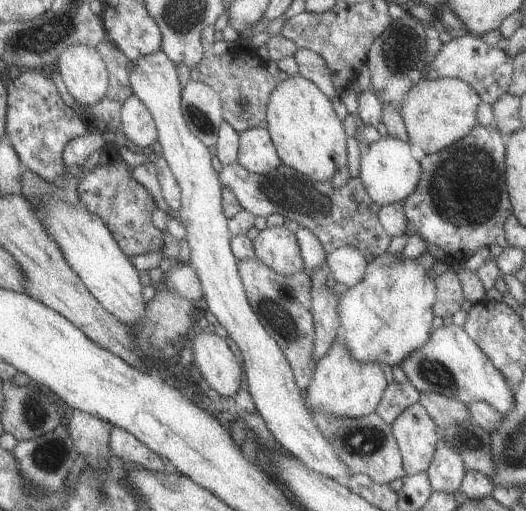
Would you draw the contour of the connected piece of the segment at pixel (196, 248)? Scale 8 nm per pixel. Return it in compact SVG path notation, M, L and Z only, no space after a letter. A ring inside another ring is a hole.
M157 50L130 61L128 82L135 96L148 109L156 127L156 141L161 146L162 159L166 161L180 191L179 222L186 229L185 241L190 249L189 267L197 275L202 289L202 309L209 311L217 323L237 345L245 385L254 403L256 413L264 421L268 435L273 435L279 445L297 458L308 470L334 480L344 480L347 468L328 441L312 422L310 413L296 388L290 365L277 342L269 337L249 305L240 277L237 259L231 253L227 218L221 207L222 185L218 173L211 166L212 155L189 131L180 108L181 87L177 81L175 64Z

